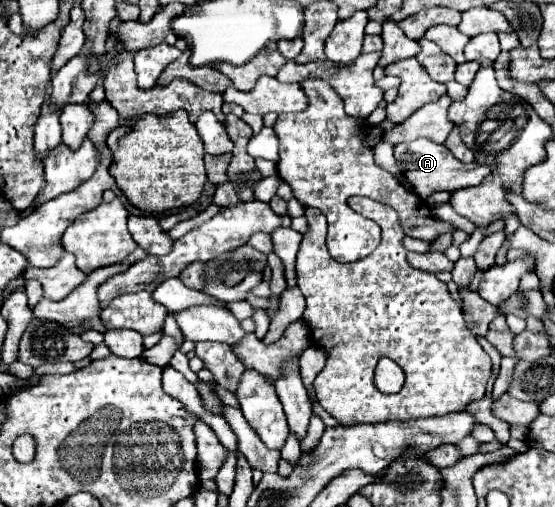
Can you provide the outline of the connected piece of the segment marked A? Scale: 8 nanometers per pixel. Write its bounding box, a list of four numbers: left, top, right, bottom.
[394,139,496,199]

